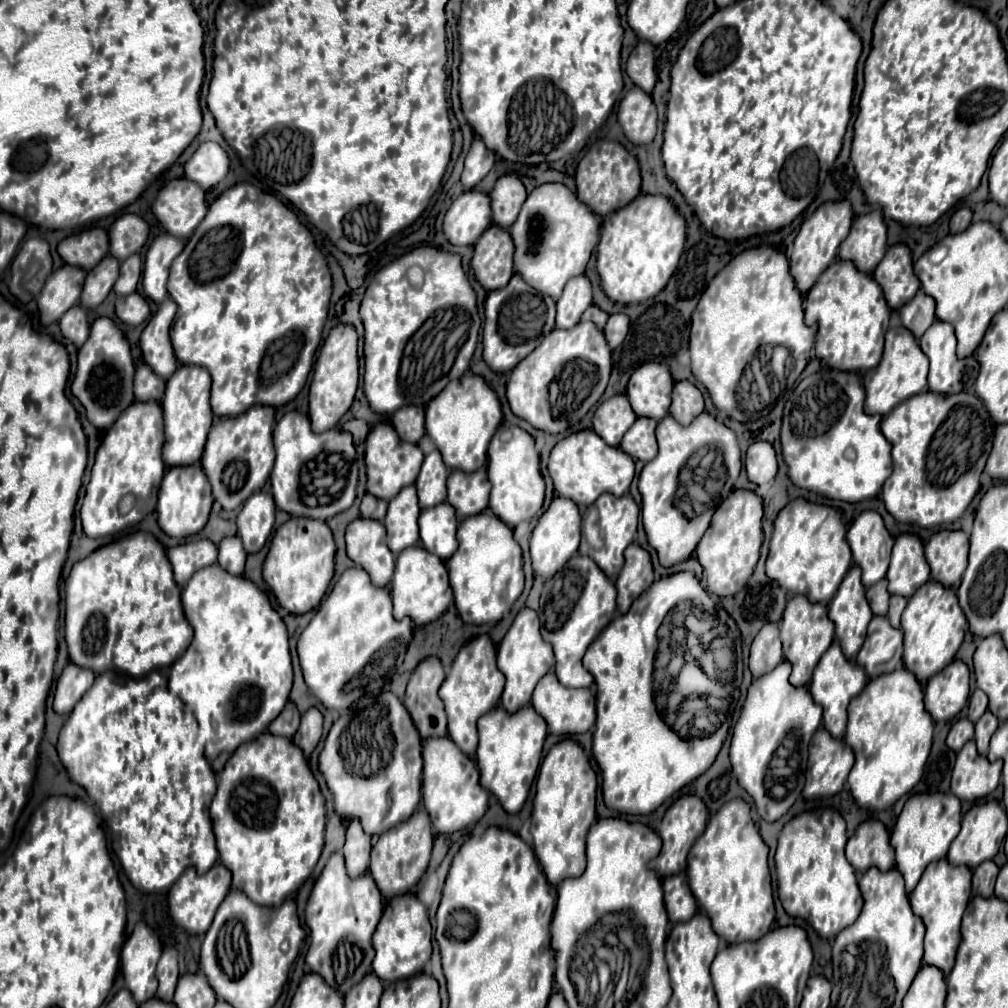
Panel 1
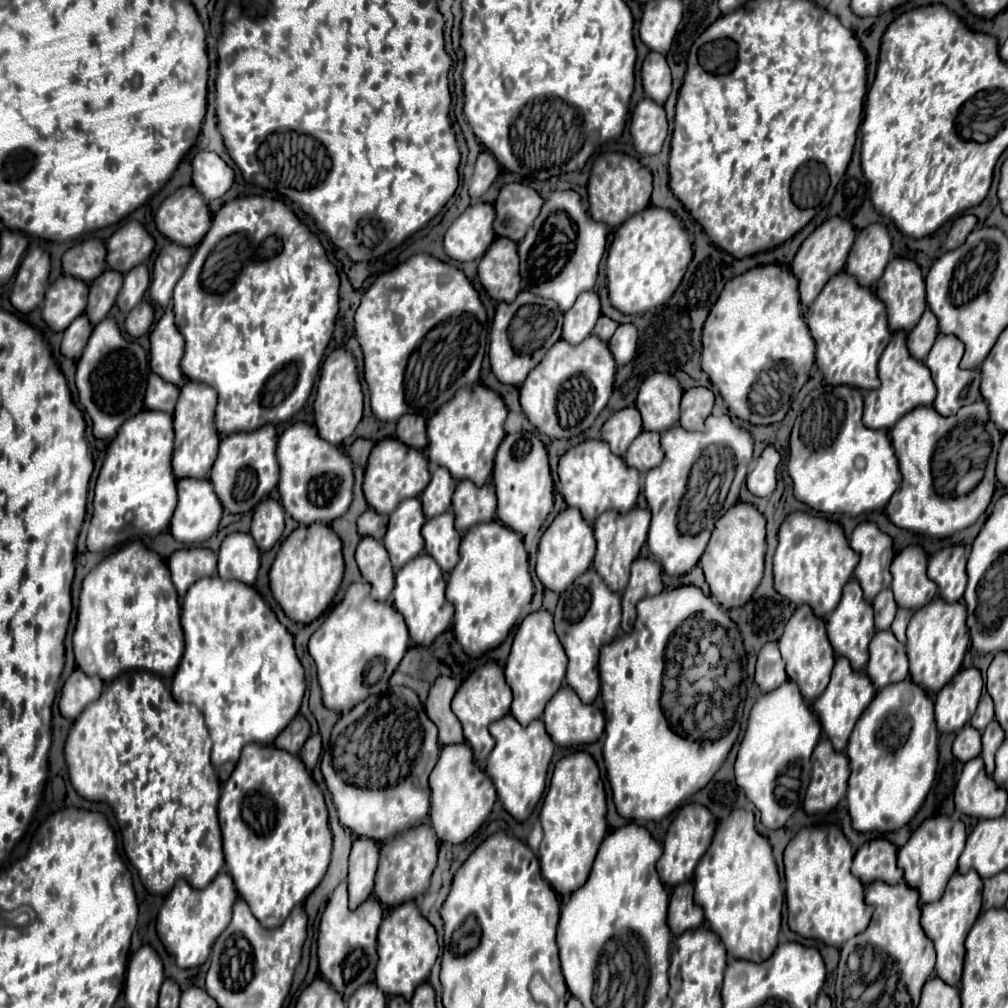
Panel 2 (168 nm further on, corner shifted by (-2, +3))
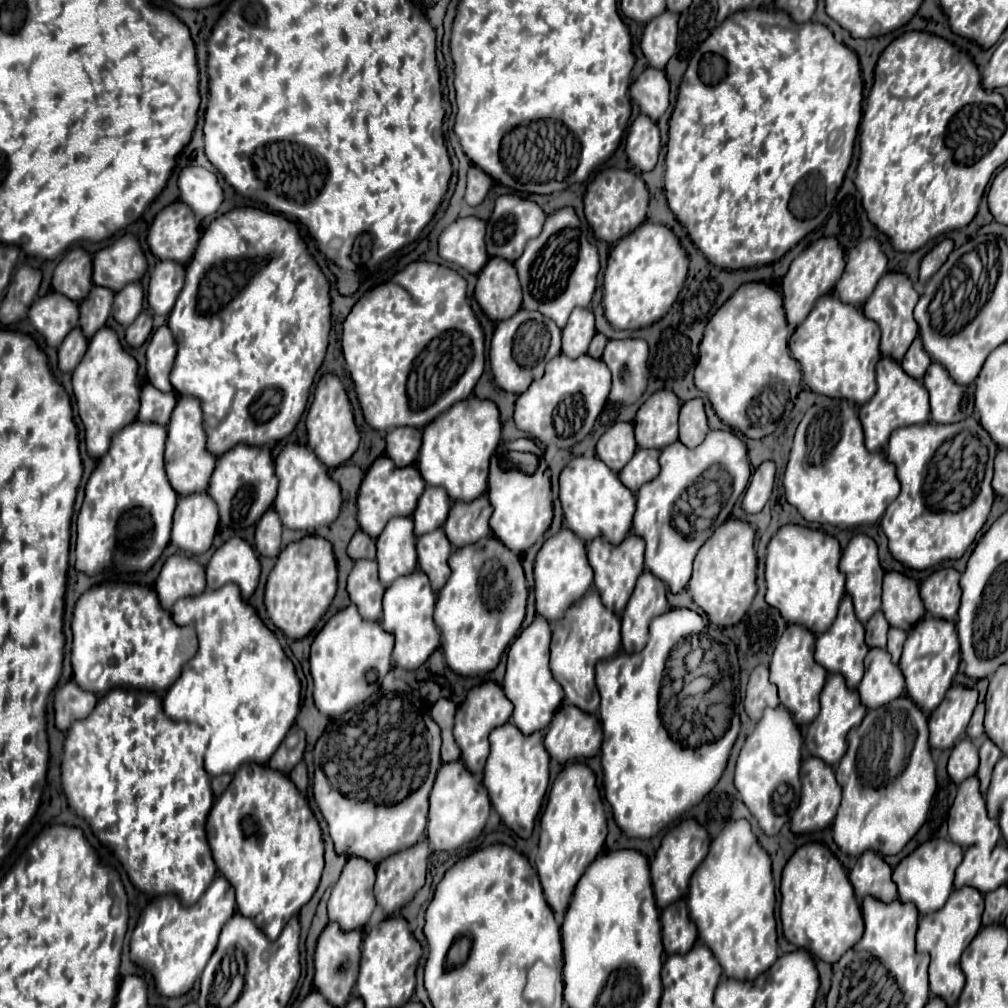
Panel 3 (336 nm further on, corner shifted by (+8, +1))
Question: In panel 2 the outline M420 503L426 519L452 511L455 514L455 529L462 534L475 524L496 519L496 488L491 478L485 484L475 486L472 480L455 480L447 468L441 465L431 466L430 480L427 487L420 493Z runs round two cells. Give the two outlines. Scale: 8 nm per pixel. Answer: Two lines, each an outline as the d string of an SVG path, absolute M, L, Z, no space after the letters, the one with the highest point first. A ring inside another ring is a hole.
M433 465L430 468L430 480L420 493L420 503L426 519L452 511L452 494L458 481L447 468Z
M491 478L480 486L475 486L472 480L458 481L452 494L452 512L455 514L454 526L455 529L458 529L458 532L463 534L475 524L496 519L496 509L496 488Z

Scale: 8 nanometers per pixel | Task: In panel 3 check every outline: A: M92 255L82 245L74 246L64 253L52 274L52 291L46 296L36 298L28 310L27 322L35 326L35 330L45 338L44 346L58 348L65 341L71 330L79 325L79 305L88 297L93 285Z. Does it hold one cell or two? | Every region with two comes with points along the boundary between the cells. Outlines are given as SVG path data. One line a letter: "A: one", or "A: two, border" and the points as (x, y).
A: two, border (52, 291), (62, 293), (77, 303)

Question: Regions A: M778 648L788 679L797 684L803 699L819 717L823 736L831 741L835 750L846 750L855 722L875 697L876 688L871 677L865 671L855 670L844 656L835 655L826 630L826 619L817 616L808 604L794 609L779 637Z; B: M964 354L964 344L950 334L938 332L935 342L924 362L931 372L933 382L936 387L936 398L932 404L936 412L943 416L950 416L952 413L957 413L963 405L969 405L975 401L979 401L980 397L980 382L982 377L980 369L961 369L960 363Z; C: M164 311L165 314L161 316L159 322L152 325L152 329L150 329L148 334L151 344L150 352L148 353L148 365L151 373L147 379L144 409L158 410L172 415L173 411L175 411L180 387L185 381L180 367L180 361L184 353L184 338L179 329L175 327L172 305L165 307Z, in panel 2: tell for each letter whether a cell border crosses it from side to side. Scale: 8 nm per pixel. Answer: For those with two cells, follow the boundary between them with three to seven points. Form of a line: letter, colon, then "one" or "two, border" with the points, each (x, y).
A: two, border (836, 656), (826, 685), (812, 703)
B: one
C: two, border (151, 372), (157, 373), (179, 387)

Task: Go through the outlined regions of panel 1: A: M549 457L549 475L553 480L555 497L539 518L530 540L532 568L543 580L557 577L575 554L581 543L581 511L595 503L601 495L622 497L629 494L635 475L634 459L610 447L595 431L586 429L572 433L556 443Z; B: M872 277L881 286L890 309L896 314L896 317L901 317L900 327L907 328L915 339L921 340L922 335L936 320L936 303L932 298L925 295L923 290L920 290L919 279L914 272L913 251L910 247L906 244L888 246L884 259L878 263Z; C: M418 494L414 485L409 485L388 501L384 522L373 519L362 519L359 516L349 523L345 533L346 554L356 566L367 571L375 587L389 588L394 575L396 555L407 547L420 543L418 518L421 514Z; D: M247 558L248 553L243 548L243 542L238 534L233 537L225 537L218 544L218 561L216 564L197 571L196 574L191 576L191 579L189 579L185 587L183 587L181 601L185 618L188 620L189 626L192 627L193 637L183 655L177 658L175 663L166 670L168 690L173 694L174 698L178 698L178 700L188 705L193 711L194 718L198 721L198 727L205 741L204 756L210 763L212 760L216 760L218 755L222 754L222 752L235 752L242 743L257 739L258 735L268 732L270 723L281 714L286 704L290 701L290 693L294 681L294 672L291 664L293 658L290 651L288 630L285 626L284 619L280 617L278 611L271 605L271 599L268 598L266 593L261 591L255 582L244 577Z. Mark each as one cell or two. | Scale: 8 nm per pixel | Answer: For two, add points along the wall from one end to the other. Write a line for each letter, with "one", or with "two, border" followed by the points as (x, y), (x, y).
A: two, border (555, 495), (570, 498), (582, 509)
B: two, border (920, 290), (908, 301), (895, 313)
C: two, border (384, 522), (385, 535), (383, 541), (395, 556)
D: two, border (216, 564), (231, 574), (243, 576)

